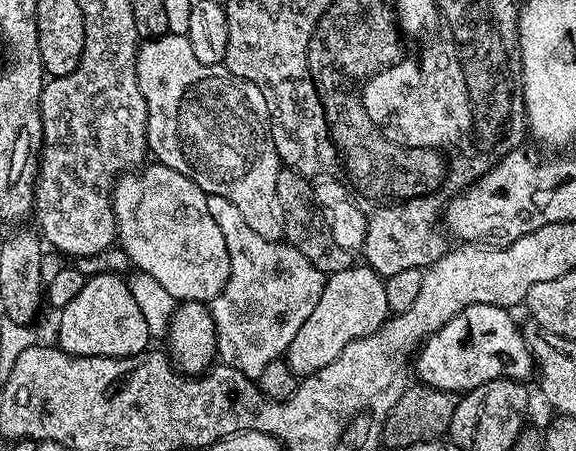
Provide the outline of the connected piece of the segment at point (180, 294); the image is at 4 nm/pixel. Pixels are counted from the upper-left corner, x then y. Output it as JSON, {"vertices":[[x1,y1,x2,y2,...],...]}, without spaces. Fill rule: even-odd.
{"vertices":[[151,165,121,174,112,187,118,246,124,249,125,256,136,265,133,267,139,273,154,276,154,280,158,280,158,284,162,284,162,288,181,303,211,303,222,288,226,288,226,280,230,276,230,252,226,252,222,228,214,224,214,216,210,216,210,208,206,208,208,195,194,184,194,180,182,176,182,172,174,172,174,168,169,166]]}

